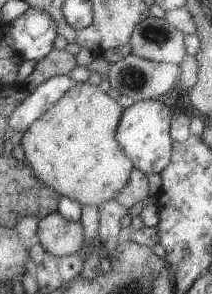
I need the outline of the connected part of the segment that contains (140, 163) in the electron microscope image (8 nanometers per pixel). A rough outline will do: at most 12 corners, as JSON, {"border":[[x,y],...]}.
{"border":[[126,107],[114,137],[133,168],[159,174],[169,161],[170,108]]}

